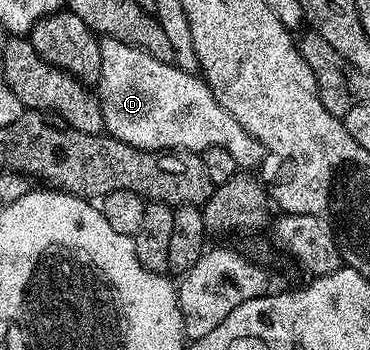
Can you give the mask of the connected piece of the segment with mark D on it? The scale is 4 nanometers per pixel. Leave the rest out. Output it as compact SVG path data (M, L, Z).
M113 37L100 42L100 75L94 82L100 98L107 136L117 137L130 147L153 151L199 151L206 147L226 147L241 170L256 168L266 150L240 126L238 119L214 99L208 85L195 72L188 72L154 59L146 51Z

